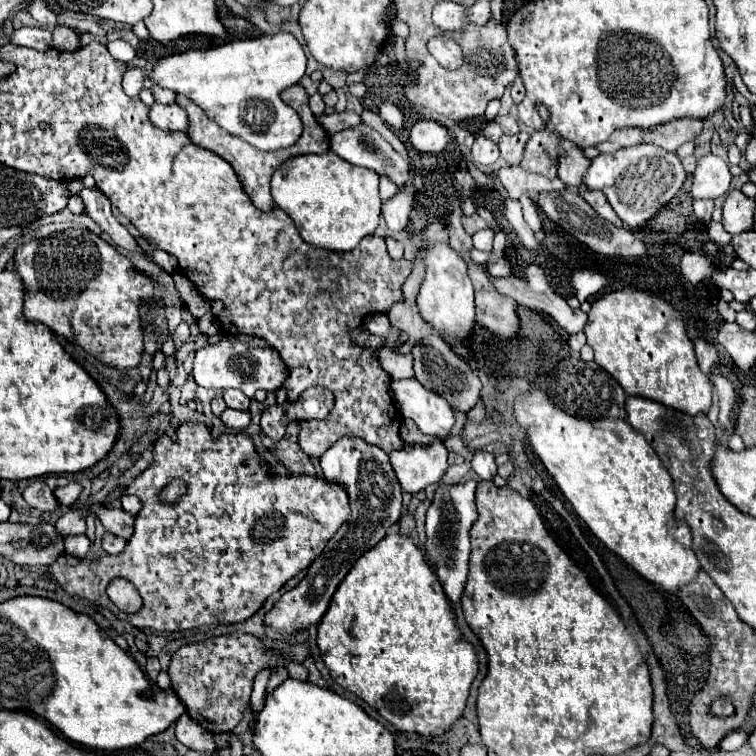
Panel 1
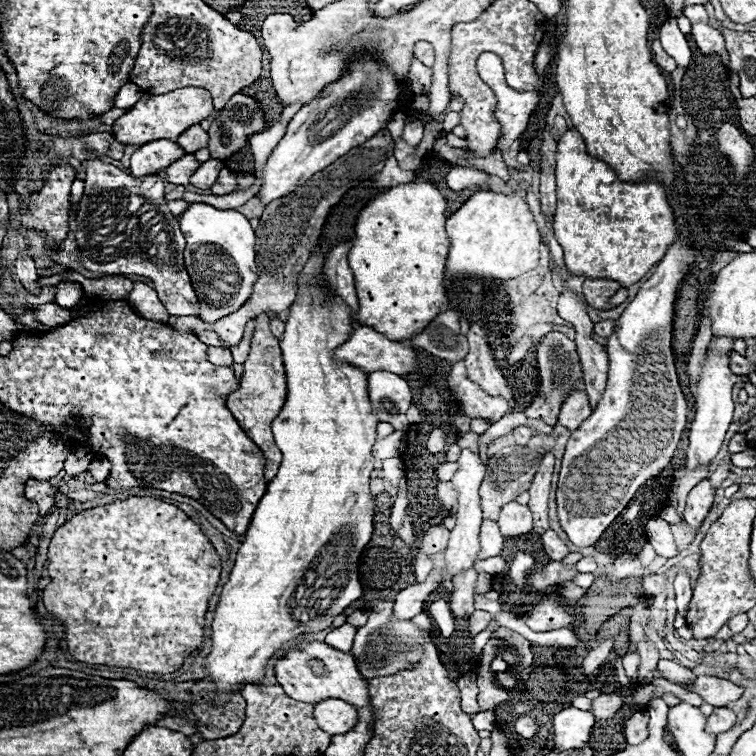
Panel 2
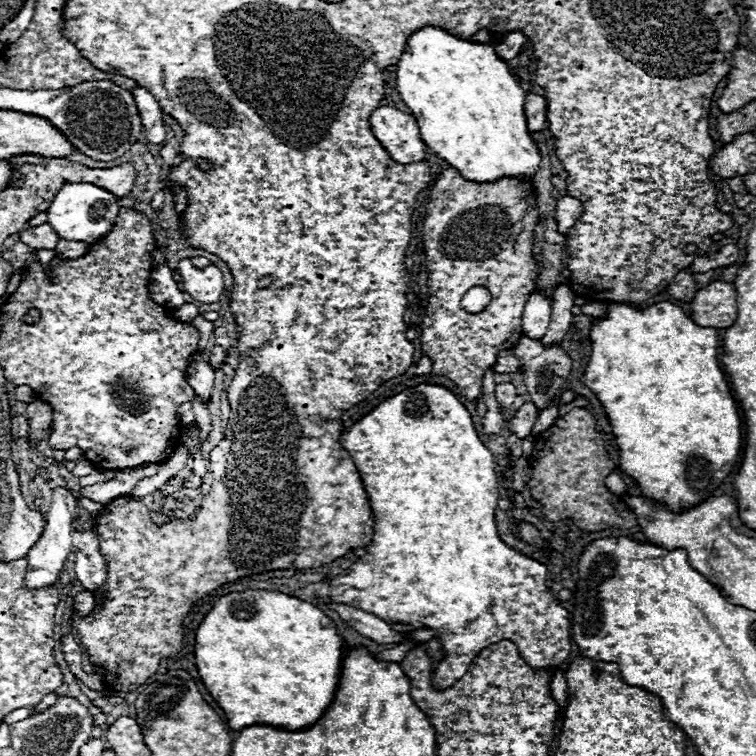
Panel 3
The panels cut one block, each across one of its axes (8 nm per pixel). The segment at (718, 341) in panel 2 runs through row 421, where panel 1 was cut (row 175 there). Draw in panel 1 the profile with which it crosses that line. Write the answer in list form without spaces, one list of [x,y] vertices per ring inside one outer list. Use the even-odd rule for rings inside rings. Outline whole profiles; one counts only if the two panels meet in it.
[[[706,154],[698,160],[698,166],[692,174],[692,196],[702,200],[716,200],[728,192],[730,180],[732,174],[728,164],[714,154]]]

